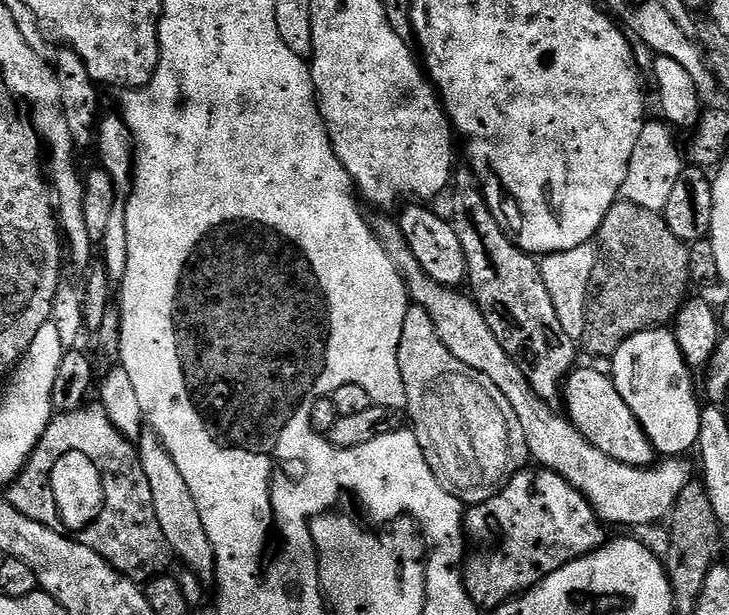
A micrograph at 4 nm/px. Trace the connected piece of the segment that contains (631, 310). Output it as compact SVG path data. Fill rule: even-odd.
M620 198L613 204L612 209L606 214L606 218L602 222L598 233L598 263L596 265L596 275L594 277L595 288L591 293L588 302L588 313L586 314L586 330L584 331L584 339L582 348L589 352L592 356L604 356L610 358L618 350L618 346L622 346L622 342L626 342L626 338L630 338L639 332L645 332L648 328L658 328L668 326L675 321L676 315L680 313L680 308L684 304L688 292L688 279L692 276L692 256L688 253L689 245L674 236L670 226L664 220L661 213L650 210L646 206L638 206L634 202Z

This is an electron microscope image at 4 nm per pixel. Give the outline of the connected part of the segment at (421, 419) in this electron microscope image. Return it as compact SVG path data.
M415 306L409 307L406 322L402 322L402 336L398 346L398 366L400 367L398 380L399 383L404 383L404 400L408 403L408 416L416 423L414 425L416 437L423 446L425 454L428 455L428 464L434 470L434 478L438 478L442 490L454 494L454 498L458 498L460 503L465 506L481 504L497 496L517 474L529 467L530 457L526 446L526 434L522 434L522 425L518 422L518 414L514 414L514 406L510 406L510 402L506 402L506 394L502 394L502 390L498 390L498 386L494 386L494 382L490 382L490 378L486 374L478 374L478 370L466 366L466 362L458 362L458 358L454 358L454 354L450 354L450 350L446 350L446 346L442 346L442 338L438 338L438 334L434 330L434 322L430 318L430 314L426 314L426 310Z

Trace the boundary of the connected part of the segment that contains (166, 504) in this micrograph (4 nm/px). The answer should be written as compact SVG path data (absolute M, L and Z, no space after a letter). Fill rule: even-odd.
M141 432L138 451L142 470L146 470L146 479L150 482L150 494L154 494L154 514L158 514L158 526L162 526L166 542L170 542L173 557L177 561L181 560L183 567L194 573L201 584L211 585L216 578L216 555L214 546L210 546L210 538L206 538L206 526L202 526L202 514L198 514L198 506L194 506L194 494L190 494L190 486L186 486L182 474L178 474L174 458L170 458L166 446L155 432Z

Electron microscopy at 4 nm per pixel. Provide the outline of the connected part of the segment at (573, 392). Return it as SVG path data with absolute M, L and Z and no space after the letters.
M580 366L569 372L562 388L562 400L563 403L568 403L566 415L573 426L590 444L602 450L602 454L614 458L614 462L647 468L657 459L656 452L652 449L653 441L642 430L638 418L634 418L630 406L626 406L622 394L618 394L616 384L607 371L599 372L596 368Z

